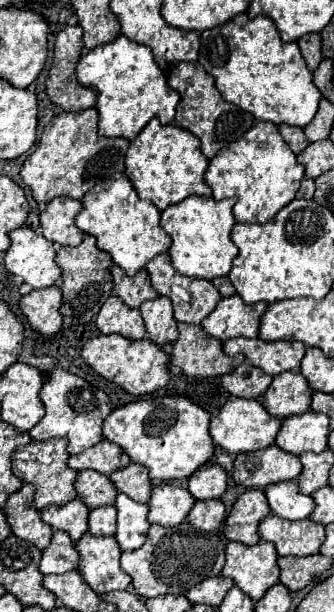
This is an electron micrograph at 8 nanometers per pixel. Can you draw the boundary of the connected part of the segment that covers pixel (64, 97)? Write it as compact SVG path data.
M79 24L75 26L65 26L59 34L57 34L57 42L55 42L55 52L53 52L53 68L49 70L49 78L47 78L47 94L49 98L61 106L63 110L69 112L79 112L79 110L87 110L93 108L97 104L97 92L93 88L81 86L77 82L75 70L77 70L77 62L81 58L83 52L83 28Z

